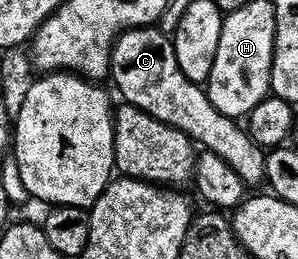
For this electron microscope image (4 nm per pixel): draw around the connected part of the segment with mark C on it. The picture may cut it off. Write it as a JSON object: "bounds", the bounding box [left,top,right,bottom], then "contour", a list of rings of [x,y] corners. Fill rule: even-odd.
{"bounds":[109,25,267,184],"contour":[[[157,25],[137,26],[134,30],[124,30],[118,35],[113,48],[110,49],[110,73],[109,81],[114,81],[116,89],[122,93],[121,101],[127,106],[135,106],[148,116],[184,132],[195,143],[201,144],[205,149],[216,152],[220,160],[224,160],[240,176],[240,180],[247,184],[253,182],[261,183],[266,176],[266,155],[267,151],[263,147],[256,145],[245,129],[238,127],[239,123],[235,119],[224,116],[210,102],[205,89],[199,83],[193,82],[177,64],[176,52],[171,35]]]}

